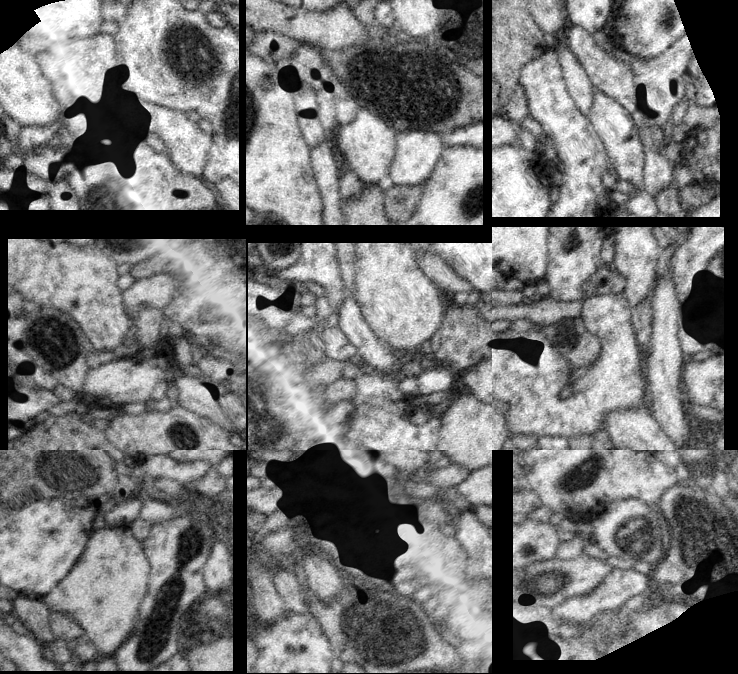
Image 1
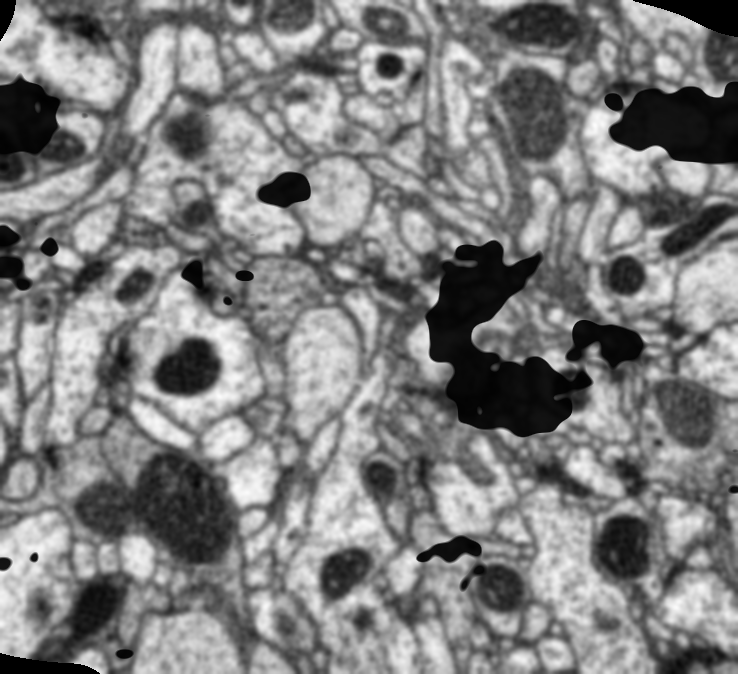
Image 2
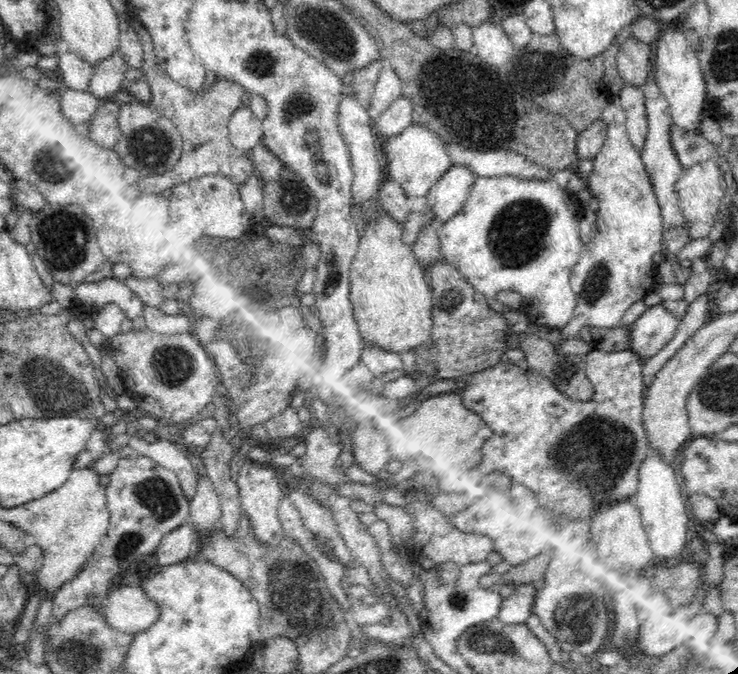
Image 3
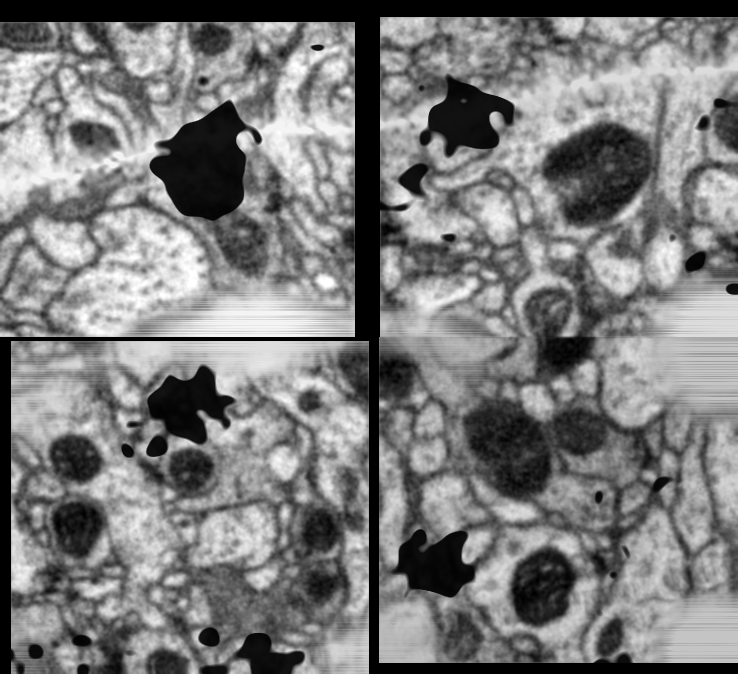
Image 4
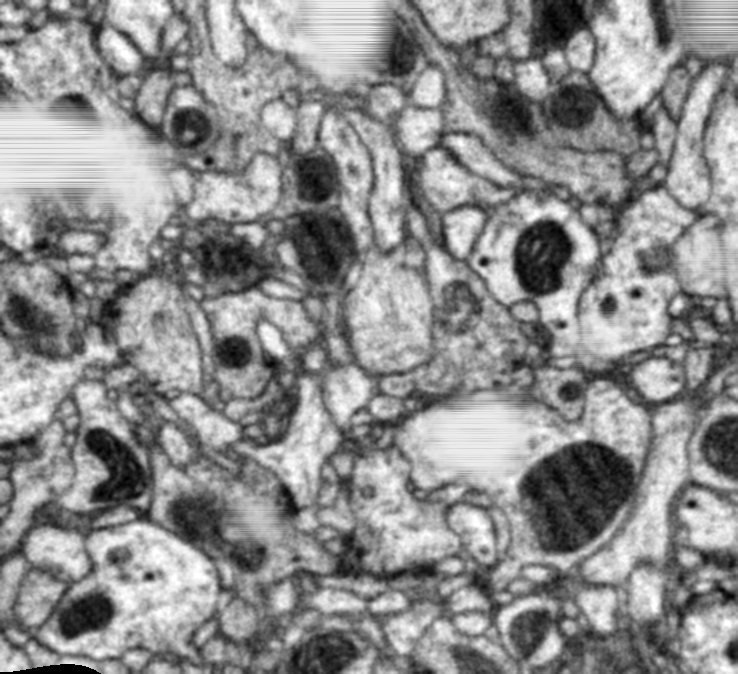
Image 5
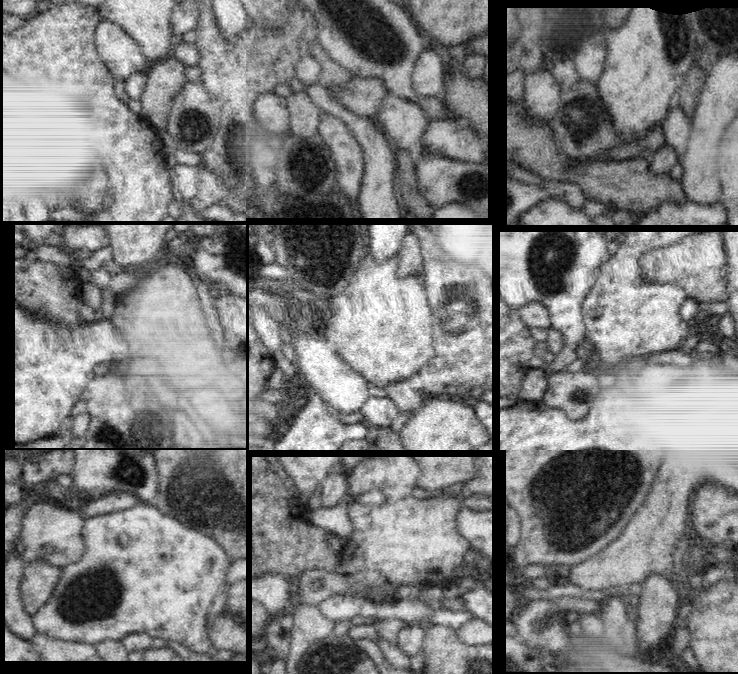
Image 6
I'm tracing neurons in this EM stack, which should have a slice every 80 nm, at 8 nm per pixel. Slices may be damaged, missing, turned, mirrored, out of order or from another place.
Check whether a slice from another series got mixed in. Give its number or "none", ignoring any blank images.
none

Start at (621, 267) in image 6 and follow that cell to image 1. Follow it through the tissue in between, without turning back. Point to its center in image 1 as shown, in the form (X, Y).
(585, 206)

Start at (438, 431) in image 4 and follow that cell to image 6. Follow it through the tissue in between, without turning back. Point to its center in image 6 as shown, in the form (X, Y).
(428, 80)

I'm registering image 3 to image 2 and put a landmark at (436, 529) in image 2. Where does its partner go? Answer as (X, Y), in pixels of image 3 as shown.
(227, 177)

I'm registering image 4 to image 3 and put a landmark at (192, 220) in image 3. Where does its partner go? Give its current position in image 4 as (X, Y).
(220, 546)

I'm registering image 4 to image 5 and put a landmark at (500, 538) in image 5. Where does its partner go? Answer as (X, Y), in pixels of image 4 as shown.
(518, 216)

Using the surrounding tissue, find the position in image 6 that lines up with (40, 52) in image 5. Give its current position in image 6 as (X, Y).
(42, 47)

